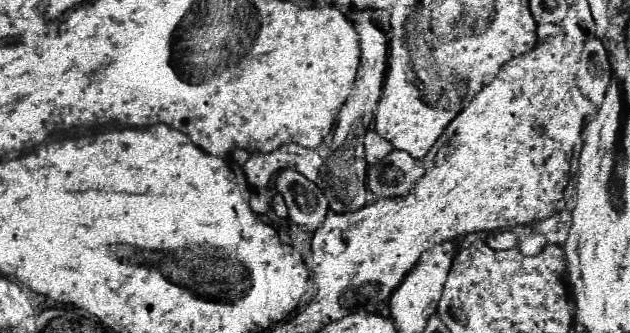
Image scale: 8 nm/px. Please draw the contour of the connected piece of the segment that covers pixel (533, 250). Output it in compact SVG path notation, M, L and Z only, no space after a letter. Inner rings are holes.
M530 233L530 235L524 235L522 239L520 239L520 243L518 243L518 247L516 249L520 249L520 253L524 253L524 255L536 255L536 253L540 253L542 249L544 249L544 245L546 245L548 241L546 241L546 237L542 235L542 233Z

